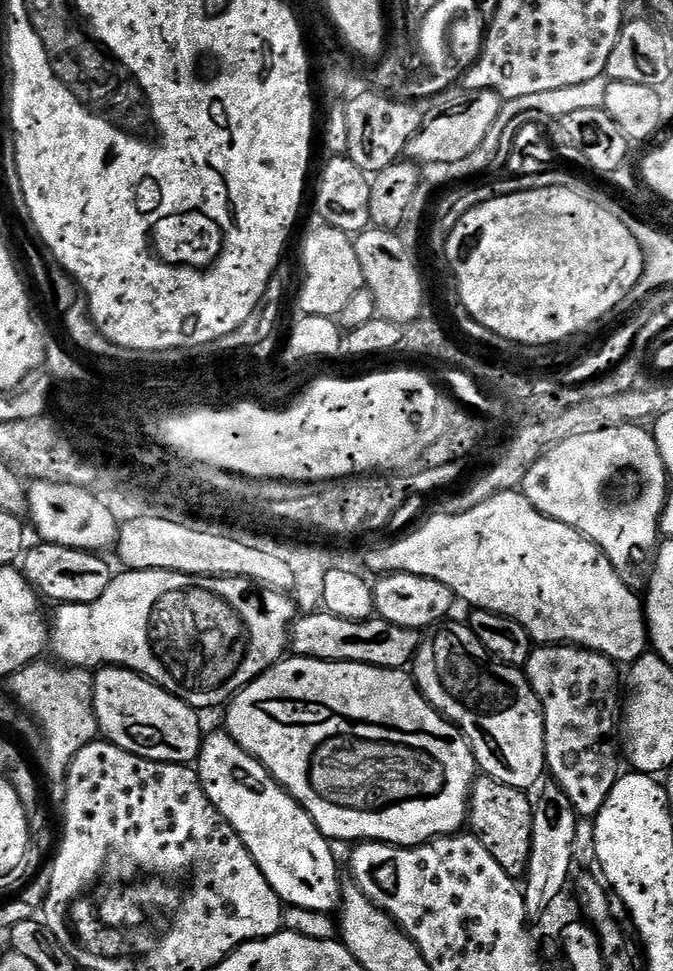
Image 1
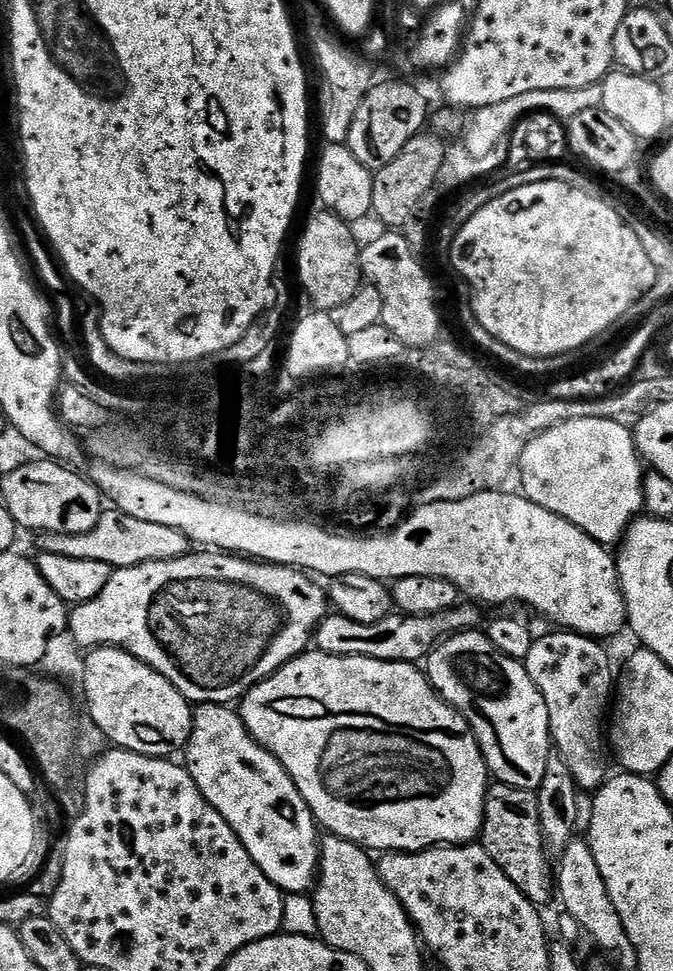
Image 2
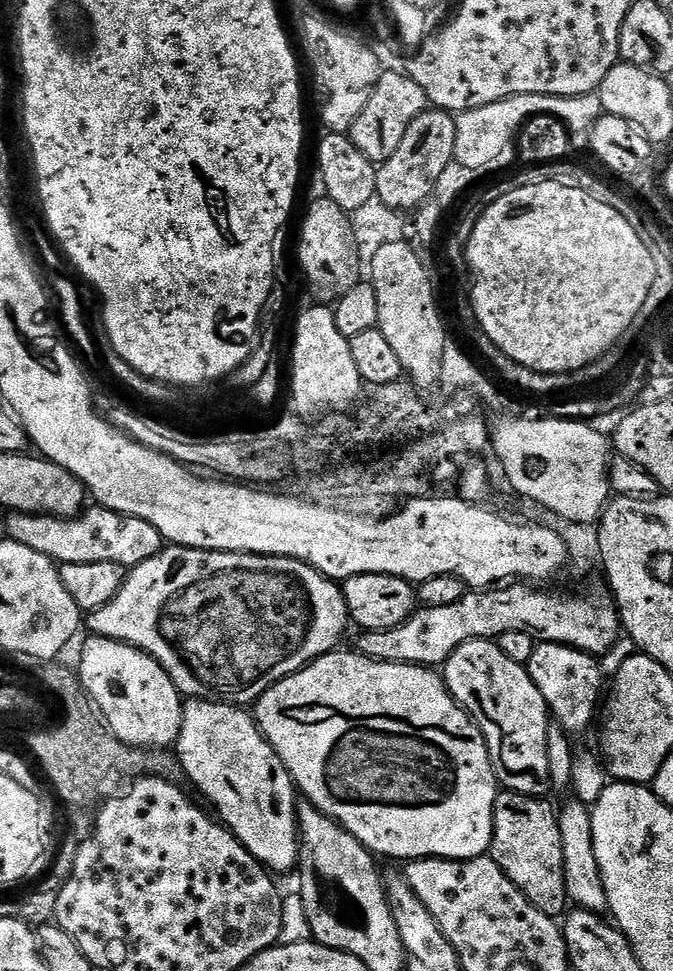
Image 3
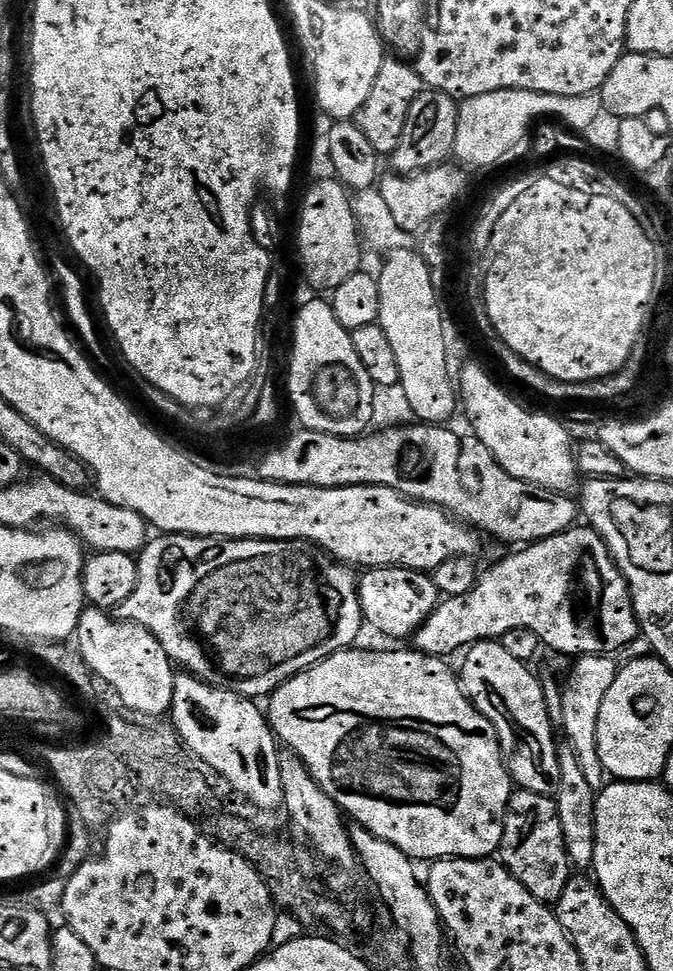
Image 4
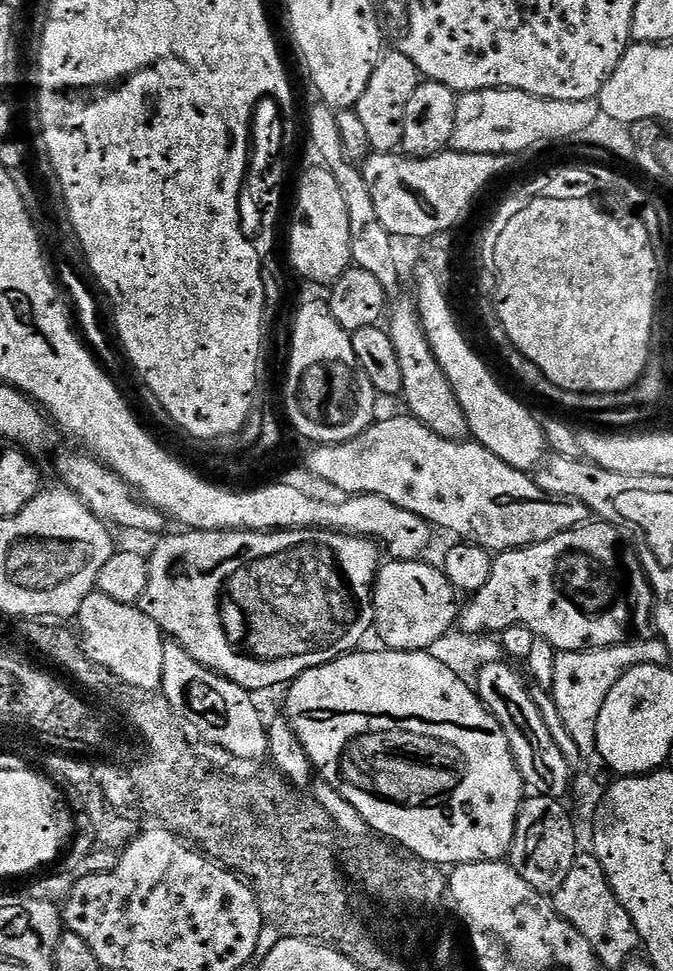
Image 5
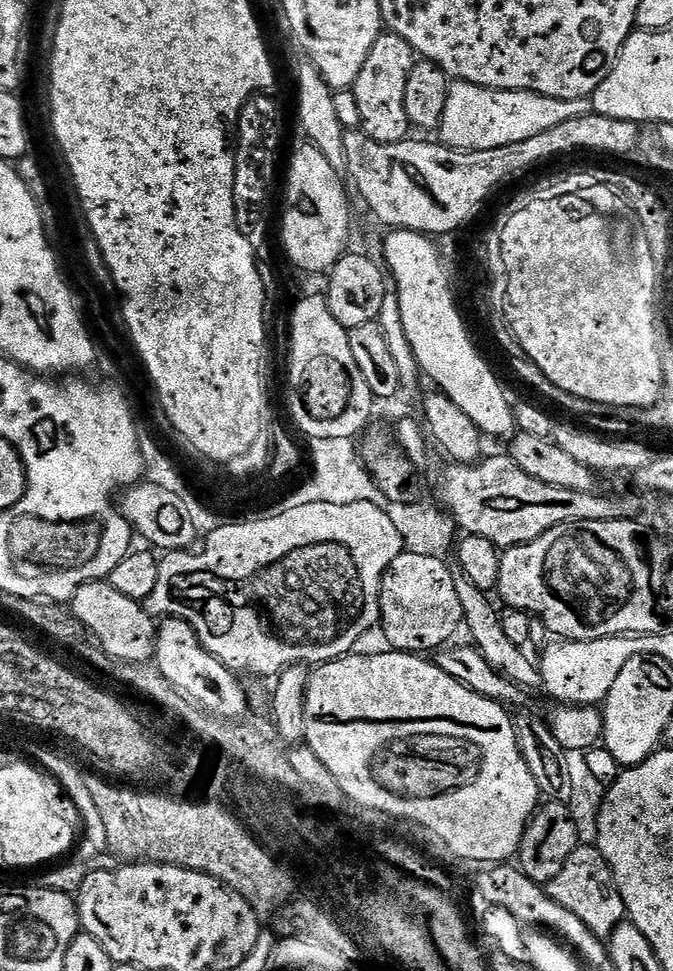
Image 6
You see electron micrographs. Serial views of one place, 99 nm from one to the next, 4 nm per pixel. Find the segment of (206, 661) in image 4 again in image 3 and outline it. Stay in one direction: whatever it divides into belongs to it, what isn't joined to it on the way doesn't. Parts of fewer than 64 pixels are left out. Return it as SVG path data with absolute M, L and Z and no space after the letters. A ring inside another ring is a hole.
M165 546L160 549L157 556L142 561L137 568L127 573L117 596L110 602L106 602L106 606L102 606L97 612L87 617L86 628L89 628L87 631L91 635L105 636L111 640L123 640L124 643L140 648L146 655L154 657L166 670L166 674L174 682L181 697L248 706L259 700L260 695L273 688L279 680L285 680L287 676L302 670L307 664L317 660L319 656L333 651L339 645L336 643L343 638L344 631L350 628L350 621L343 587L337 581L322 575L316 568L311 568L306 562L289 556L259 556L253 552L207 552L201 548Z

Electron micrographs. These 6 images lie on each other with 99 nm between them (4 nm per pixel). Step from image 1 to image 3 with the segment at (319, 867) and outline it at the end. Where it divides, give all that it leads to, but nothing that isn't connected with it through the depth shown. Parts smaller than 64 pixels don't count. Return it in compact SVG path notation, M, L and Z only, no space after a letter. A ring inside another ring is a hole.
M189 699L184 706L182 730L176 739L174 752L182 772L216 807L215 815L229 832L240 839L241 846L273 873L288 872L291 868L293 871L300 859L300 824L296 821L298 789L276 751L260 733L255 719L244 712L247 711L243 707L227 702Z

